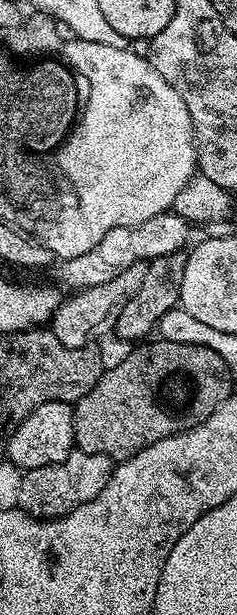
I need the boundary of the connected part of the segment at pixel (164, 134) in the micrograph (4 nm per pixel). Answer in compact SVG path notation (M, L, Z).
M76 37L70 38L69 41L73 44L73 61L68 66L82 70L87 75L93 94L85 122L81 124L81 129L77 129L73 141L69 141L69 149L65 149L65 157L61 157L61 161L65 161L65 169L69 169L69 177L73 177L73 181L77 181L77 185L73 185L73 194L69 200L70 211L85 213L85 217L89 217L89 225L93 225L93 229L106 229L106 231L111 231L115 227L130 229L155 215L170 212L175 203L175 195L179 195L183 183L187 183L198 172L197 147L193 144L191 115L187 111L179 91L175 91L175 87L171 87L171 83L167 83L167 79L163 79L163 75L159 75L159 71L155 71L142 54L140 57L139 54L132 53L132 48L109 47L109 45L93 43Z

